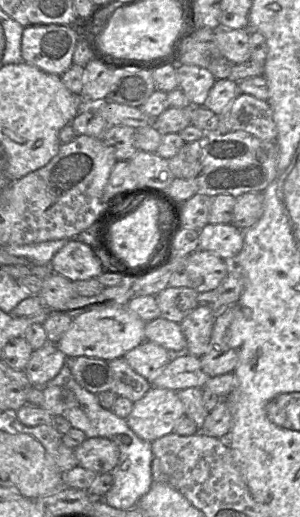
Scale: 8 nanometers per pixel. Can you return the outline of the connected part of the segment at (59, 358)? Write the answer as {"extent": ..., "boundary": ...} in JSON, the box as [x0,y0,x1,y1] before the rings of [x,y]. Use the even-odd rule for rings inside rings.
{"extent":[25,342,67,388],"boundary":[[[48,342],[32,352],[25,373],[34,387],[42,388],[57,376],[66,364],[67,358],[56,344]]]}

